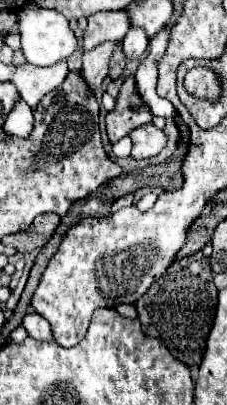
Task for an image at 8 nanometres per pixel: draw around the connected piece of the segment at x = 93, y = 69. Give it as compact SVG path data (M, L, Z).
M101 43L83 55L83 79L91 89L99 87L109 73L109 59L119 43Z

